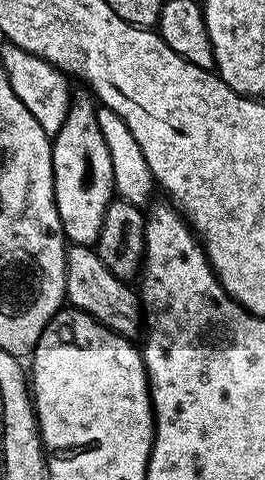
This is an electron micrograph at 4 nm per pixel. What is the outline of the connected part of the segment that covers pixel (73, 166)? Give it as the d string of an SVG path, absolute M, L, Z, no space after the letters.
M76 100L69 106L62 128L54 135L52 163L54 196L65 239L74 246L95 247L102 232L106 208L114 201L116 185L114 164L110 164L110 148L106 148L106 140L98 124L97 107L89 102Z

